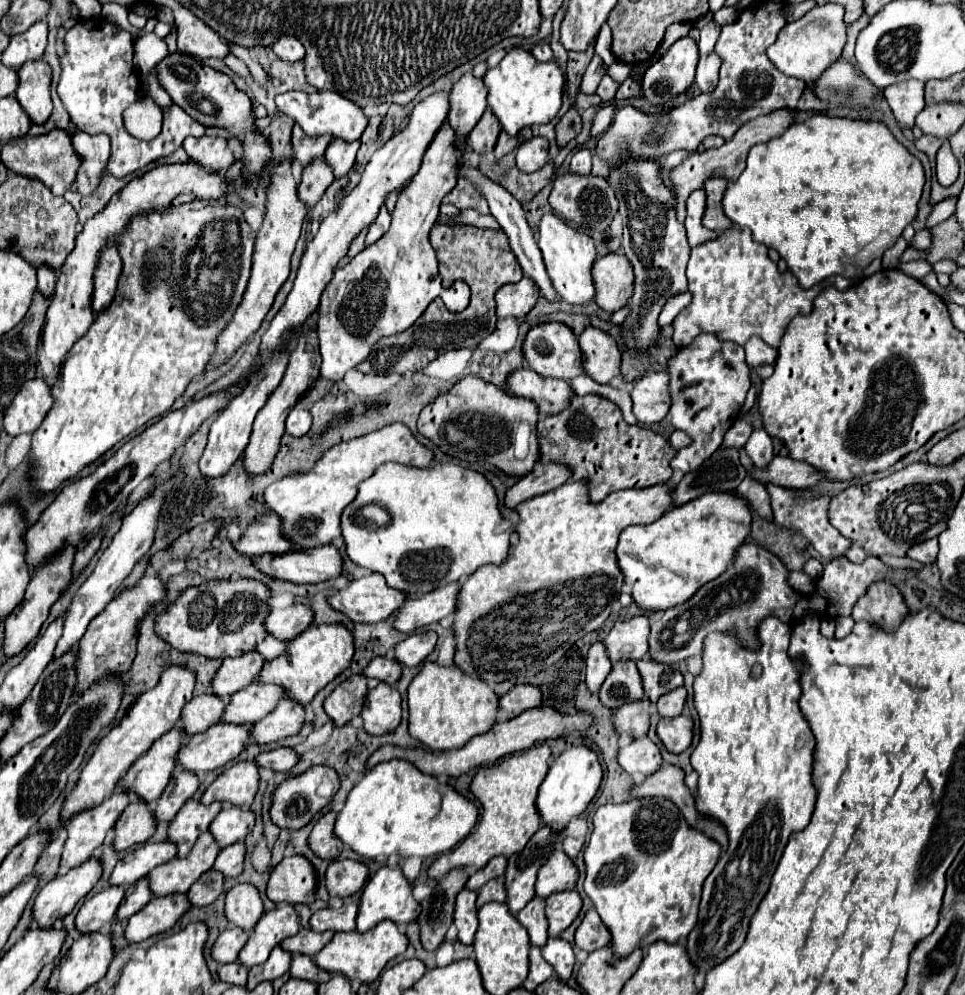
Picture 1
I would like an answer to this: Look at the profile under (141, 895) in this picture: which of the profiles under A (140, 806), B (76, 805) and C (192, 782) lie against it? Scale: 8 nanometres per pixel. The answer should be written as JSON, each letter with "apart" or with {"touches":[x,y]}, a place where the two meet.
{"A":"apart","B":"apart","C":"apart"}

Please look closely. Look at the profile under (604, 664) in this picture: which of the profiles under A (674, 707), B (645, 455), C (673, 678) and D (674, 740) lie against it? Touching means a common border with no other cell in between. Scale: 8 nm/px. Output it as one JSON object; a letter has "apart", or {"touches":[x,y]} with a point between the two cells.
{"A":"apart","B":"apart","C":"apart","D":"apart"}

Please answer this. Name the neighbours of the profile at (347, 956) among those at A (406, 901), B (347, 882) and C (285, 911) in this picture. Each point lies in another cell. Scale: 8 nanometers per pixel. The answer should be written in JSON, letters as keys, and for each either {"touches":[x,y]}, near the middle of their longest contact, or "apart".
{"A":{"touches":[380,922]},"B":"apart","C":"apart"}

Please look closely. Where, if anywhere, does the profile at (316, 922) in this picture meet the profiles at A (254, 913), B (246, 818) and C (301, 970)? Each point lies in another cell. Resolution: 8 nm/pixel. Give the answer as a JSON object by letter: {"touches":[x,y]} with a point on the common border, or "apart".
{"A":"apart","B":"apart","C":"apart"}

